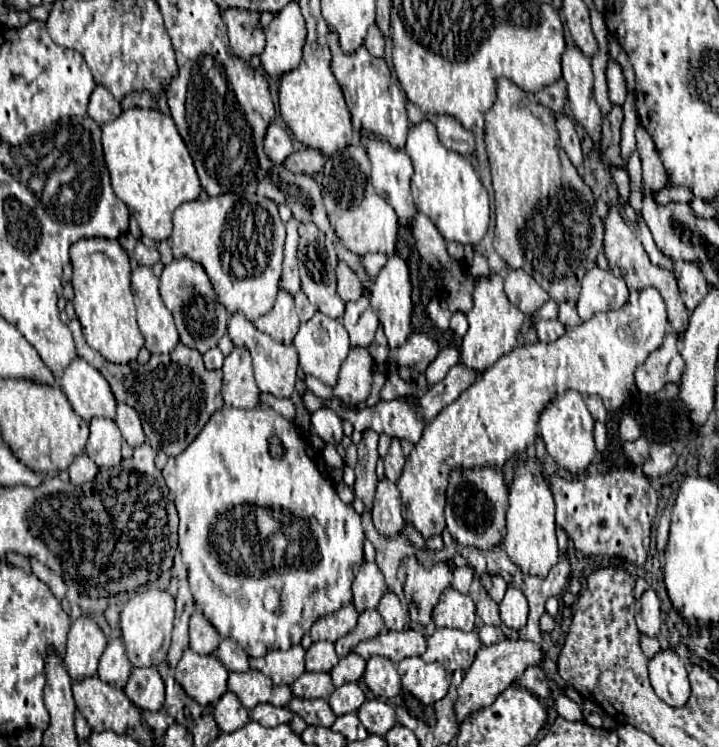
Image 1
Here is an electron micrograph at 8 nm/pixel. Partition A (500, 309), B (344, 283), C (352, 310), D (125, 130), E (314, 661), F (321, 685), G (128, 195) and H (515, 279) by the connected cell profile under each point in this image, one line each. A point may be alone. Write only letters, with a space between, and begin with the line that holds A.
A
B
C
D G
E
F
H

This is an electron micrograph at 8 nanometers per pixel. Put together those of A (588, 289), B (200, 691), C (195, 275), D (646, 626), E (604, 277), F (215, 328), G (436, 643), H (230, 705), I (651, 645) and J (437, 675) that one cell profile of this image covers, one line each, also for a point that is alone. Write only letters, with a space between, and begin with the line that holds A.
A E
B
C F
D
G
H
I
J

